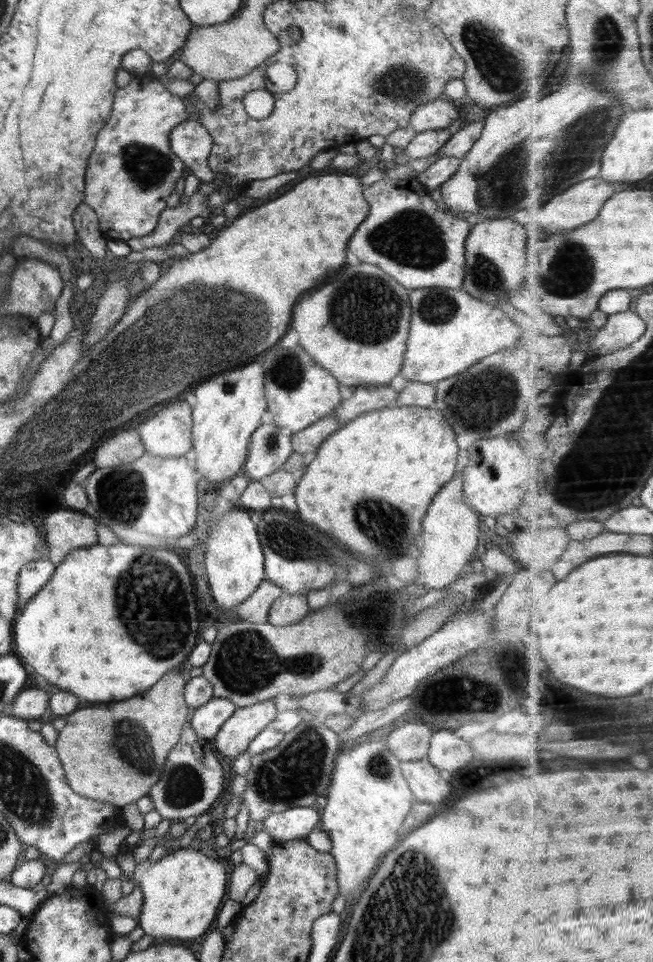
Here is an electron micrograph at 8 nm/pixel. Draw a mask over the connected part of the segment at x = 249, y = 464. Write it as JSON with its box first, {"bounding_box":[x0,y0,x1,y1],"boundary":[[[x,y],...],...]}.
{"bounding_box":[244,423,293,480],"boundary":[[[261,423],[252,433],[248,456],[244,463],[245,474],[251,480],[260,480],[282,470],[293,453],[290,429],[278,428],[276,423]]]}

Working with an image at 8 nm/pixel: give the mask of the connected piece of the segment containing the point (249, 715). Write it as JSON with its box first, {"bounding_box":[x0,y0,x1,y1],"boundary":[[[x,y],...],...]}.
{"bounding_box":[213,699,278,761],"boundary":[[[271,699],[237,709],[213,738],[216,752],[232,761],[238,758],[247,750],[250,741],[275,719],[278,712],[275,704]]]}

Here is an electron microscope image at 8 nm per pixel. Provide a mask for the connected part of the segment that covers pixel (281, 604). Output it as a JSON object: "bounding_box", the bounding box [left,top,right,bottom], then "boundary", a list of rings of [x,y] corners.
{"bounding_box":[268,592,308,626],"boundary":[[[282,592],[278,599],[274,600],[268,613],[268,622],[273,626],[289,626],[300,622],[308,614],[308,596],[292,595]]]}

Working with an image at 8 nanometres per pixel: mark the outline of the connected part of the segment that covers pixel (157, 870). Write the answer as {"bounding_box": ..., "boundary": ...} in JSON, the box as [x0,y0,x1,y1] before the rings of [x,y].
{"bounding_box":[133,846,228,944],"boundary":[[[194,846],[165,854],[156,863],[149,859],[136,863],[133,882],[143,892],[143,905],[137,924],[145,934],[156,939],[176,938],[180,943],[188,944],[202,936],[214,922],[226,894],[228,876],[225,863],[218,858],[206,857],[198,846]]]}

